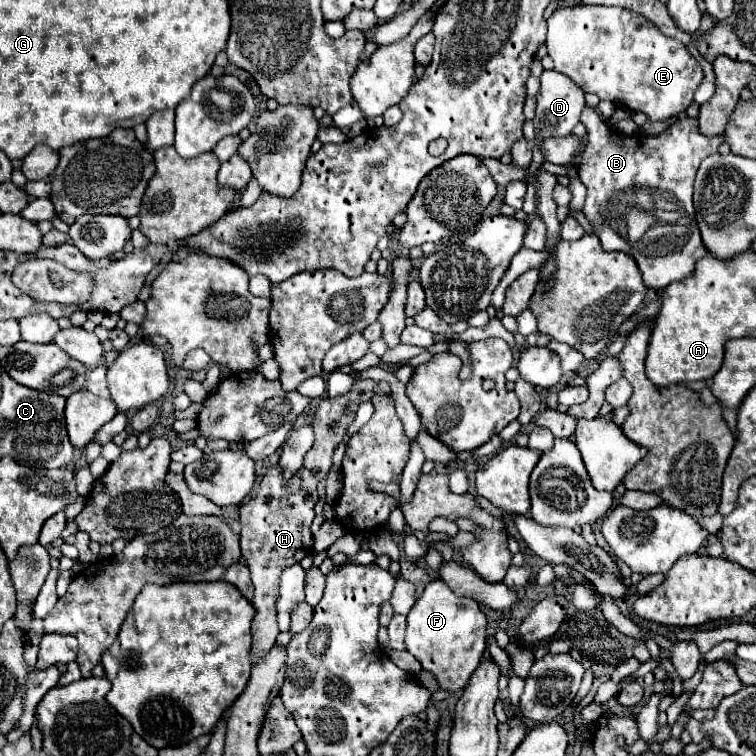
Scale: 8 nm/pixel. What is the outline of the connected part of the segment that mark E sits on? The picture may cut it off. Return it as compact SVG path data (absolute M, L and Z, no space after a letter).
M558 7L548 19L546 47L554 69L568 75L586 93L596 93L630 111L642 111L652 121L686 111L704 79L700 63L686 45L666 37L646 17L622 7Z

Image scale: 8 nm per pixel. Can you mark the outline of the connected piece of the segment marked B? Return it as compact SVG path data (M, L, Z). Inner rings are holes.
M590 107L582 111L580 121L588 131L584 147L576 157L578 177L588 189L582 213L592 223L602 249L632 255L644 283L654 291L662 291L672 281L692 275L694 263L706 255L692 207L694 175L704 157L718 153L724 135L704 137L698 131L698 121L684 117L656 137L624 137L614 133L614 129ZM630 221L640 221L640 225L646 227L646 233L628 235Z

